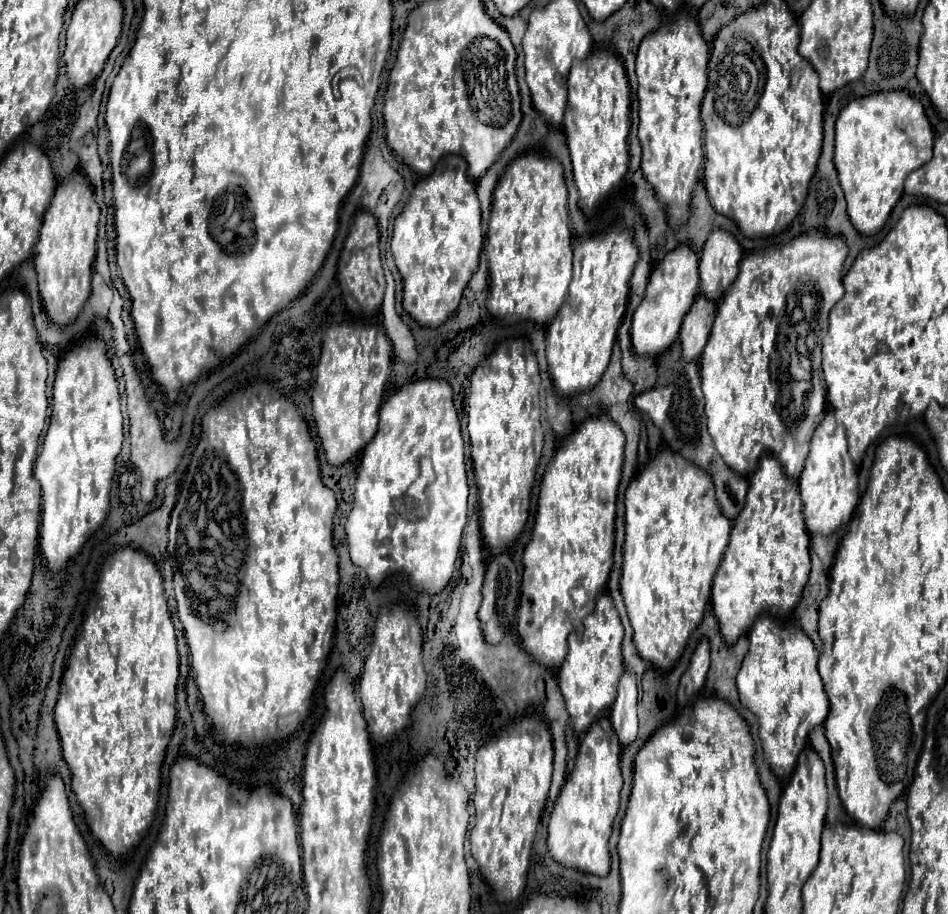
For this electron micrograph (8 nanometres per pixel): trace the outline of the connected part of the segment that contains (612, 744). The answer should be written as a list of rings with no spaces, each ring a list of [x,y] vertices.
[[[606,717],[592,723],[590,731],[580,737],[574,771],[558,795],[548,825],[548,851],[556,863],[598,877],[610,873],[608,841],[620,809],[622,789],[620,753],[622,747],[616,743],[616,733]]]

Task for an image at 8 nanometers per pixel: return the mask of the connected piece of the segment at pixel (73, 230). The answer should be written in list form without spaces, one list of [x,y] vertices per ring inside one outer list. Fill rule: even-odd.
[[[72,175],[68,181],[58,185],[56,195],[52,197],[52,203],[44,215],[44,227],[36,243],[34,265],[44,311],[50,323],[56,323],[58,327],[74,323],[92,293],[90,279],[96,255],[98,215],[100,209],[96,205],[94,191],[82,175]]]

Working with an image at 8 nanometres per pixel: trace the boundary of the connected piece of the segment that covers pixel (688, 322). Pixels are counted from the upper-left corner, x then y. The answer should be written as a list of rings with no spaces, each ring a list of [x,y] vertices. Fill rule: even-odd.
[[[698,295],[692,309],[684,317],[680,331],[684,361],[696,363],[700,359],[714,323],[714,315],[716,315],[716,303],[708,303],[704,301],[702,295]]]

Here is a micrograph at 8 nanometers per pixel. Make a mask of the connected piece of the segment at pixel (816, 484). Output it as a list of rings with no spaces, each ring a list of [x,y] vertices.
[[[828,409],[828,415],[814,431],[810,453],[806,457],[804,471],[798,479],[798,491],[802,495],[804,521],[810,533],[828,537],[836,529],[850,523],[854,509],[858,505],[858,475],[856,475],[856,465],[848,455],[846,433],[840,427],[836,413],[832,409]]]

